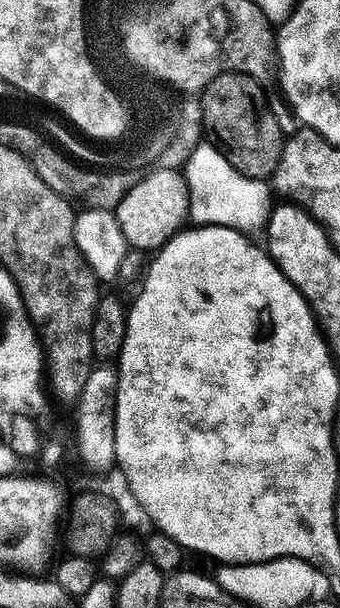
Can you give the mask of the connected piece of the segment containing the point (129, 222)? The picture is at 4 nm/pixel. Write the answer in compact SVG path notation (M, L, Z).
M163 166L149 172L142 181L130 187L113 213L120 222L127 245L140 252L153 253L165 246L177 232L183 231L187 223L190 199L185 175L174 166Z

